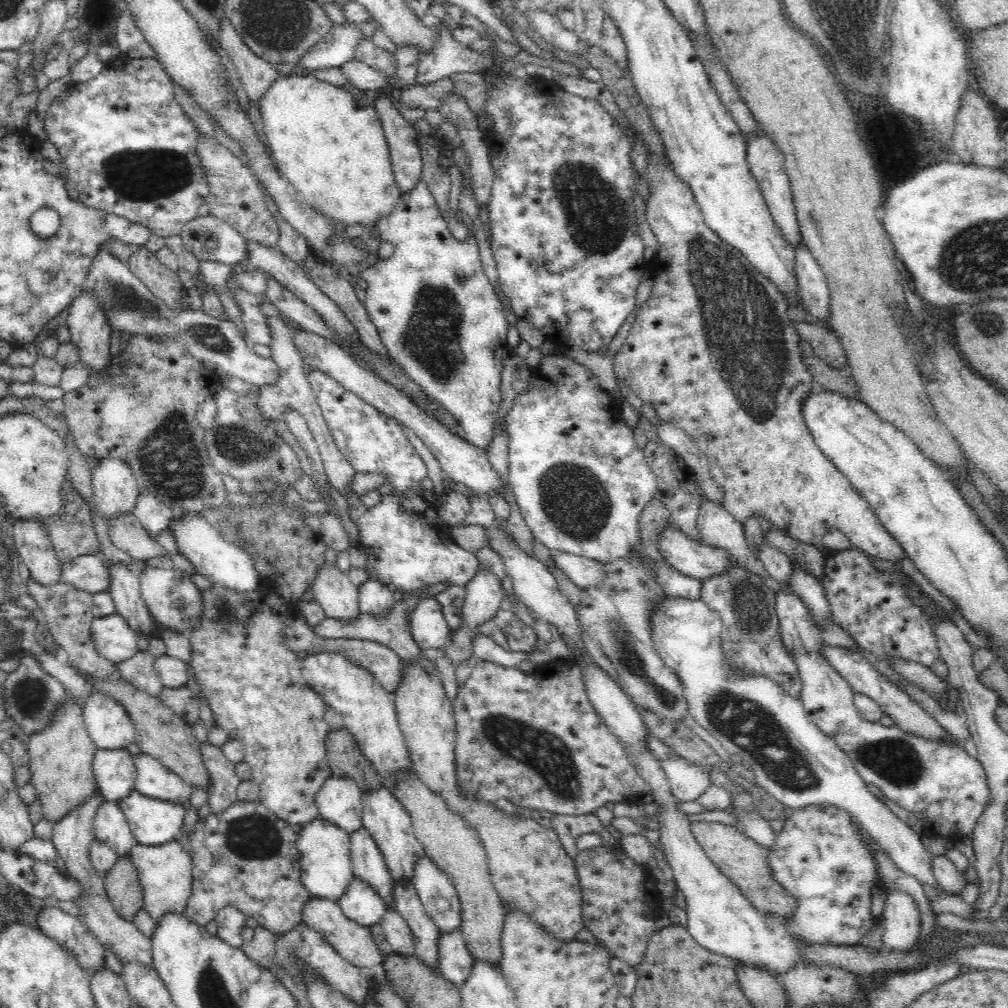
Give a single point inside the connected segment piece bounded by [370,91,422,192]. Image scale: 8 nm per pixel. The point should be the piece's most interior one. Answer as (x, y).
(405, 154)

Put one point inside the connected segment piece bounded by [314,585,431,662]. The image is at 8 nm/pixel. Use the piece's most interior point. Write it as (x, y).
(392, 629)

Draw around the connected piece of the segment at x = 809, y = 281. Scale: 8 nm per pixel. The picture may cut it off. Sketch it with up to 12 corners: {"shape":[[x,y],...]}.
{"shape":[[803,242],[794,244],[803,306],[828,320],[827,276]]}

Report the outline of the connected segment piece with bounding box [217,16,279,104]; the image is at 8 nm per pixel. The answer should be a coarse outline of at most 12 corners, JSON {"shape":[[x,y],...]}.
{"shape":[[226,16],[217,36],[247,96],[257,104],[279,77],[250,51]]}

